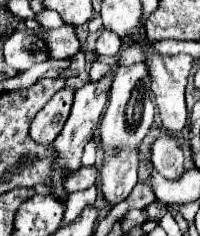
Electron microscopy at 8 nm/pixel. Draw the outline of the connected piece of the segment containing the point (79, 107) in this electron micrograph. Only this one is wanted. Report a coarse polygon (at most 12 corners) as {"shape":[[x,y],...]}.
{"shape":[[119,64],[75,92],[73,108],[55,138],[55,190],[81,164],[95,134]]}

